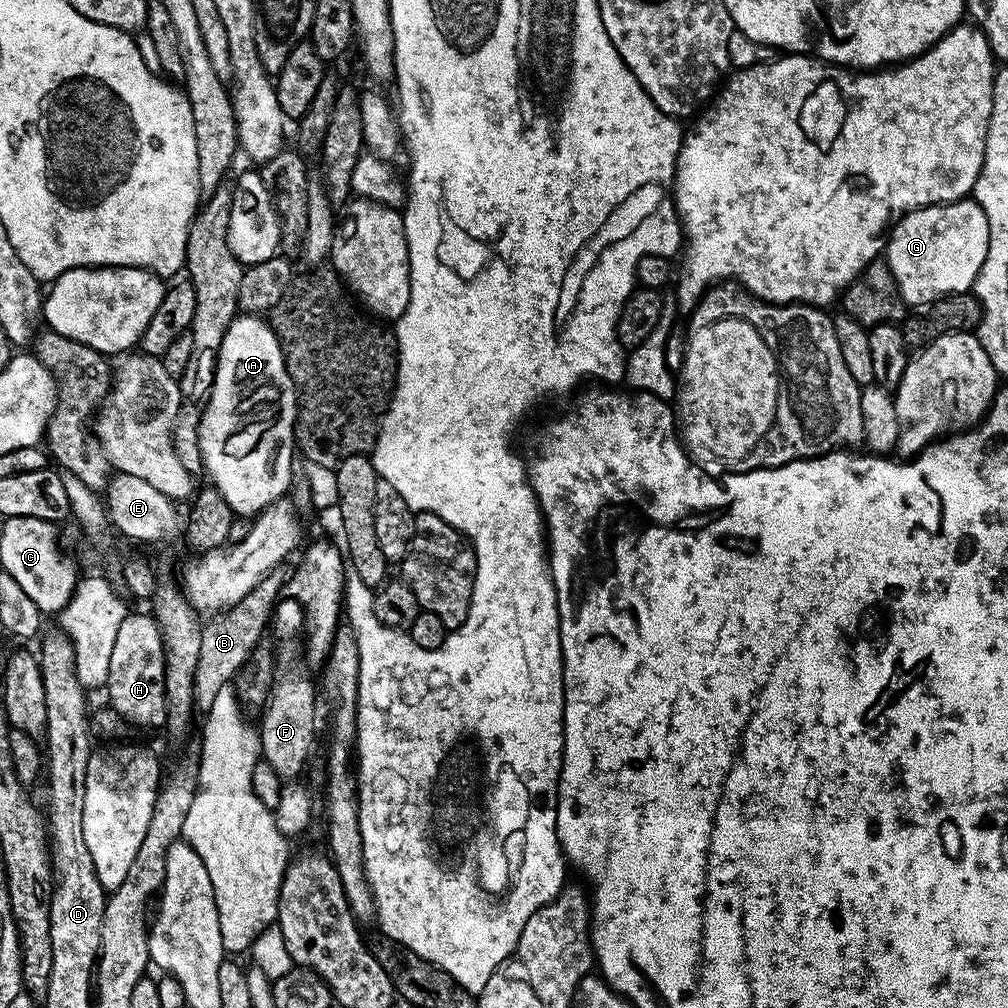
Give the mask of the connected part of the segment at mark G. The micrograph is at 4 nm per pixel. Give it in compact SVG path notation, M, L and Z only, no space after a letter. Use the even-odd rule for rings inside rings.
M965 198L949 204L916 208L899 217L893 223L886 240L886 259L898 282L898 290L907 304L933 304L944 296L955 296L957 292L968 292L971 289L986 258L986 242L990 242L986 214L982 214L982 206L978 206L975 200Z

